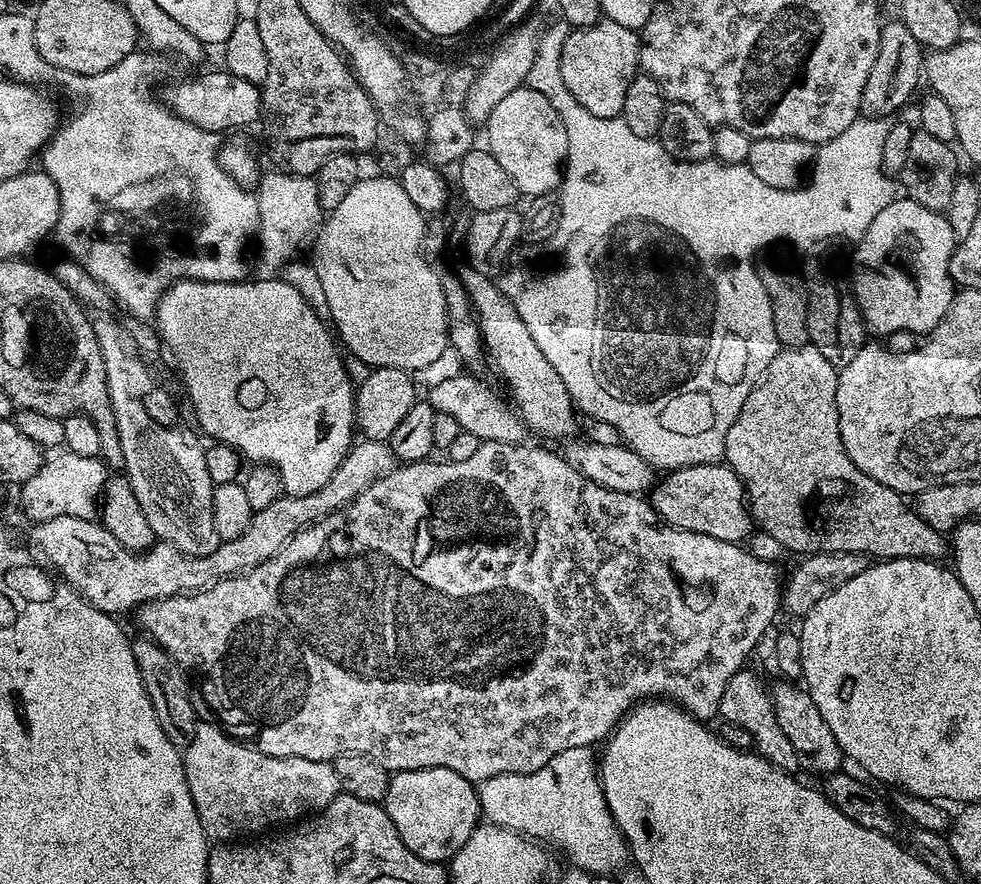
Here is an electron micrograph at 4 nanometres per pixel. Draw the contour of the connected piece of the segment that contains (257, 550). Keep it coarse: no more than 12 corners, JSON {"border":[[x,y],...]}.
{"border":[[361,439],[322,490],[282,494],[208,556],[143,554],[103,523],[33,523],[37,550],[103,612],[199,592],[277,556],[397,464]]}

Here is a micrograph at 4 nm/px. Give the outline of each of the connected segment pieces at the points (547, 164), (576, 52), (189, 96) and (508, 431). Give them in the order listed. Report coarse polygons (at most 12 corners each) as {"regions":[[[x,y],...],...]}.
{"regions":[[[527,86],[494,106],[482,132],[517,193],[555,193],[566,126]],[[602,18],[562,45],[562,82],[617,118],[640,68],[637,29]],[[227,71],[184,80],[166,97],[207,132],[261,119],[260,88]],[[457,374],[426,399],[461,432],[523,444],[524,421],[480,380]]]}

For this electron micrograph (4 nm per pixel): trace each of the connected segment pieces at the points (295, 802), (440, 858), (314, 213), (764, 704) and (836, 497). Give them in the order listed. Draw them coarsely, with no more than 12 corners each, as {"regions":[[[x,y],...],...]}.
{"regions":[[[197,723],[182,752],[209,841],[341,795],[329,761],[267,756]],[[395,773],[382,806],[418,858],[451,861],[482,820],[477,785]],[[283,170],[256,187],[263,275],[289,263],[322,218],[318,183]],[[740,669],[722,694],[721,721],[748,730],[757,756],[792,774],[796,751],[769,685]],[[781,347],[723,459],[789,553],[943,561],[846,454],[838,369]]]}

